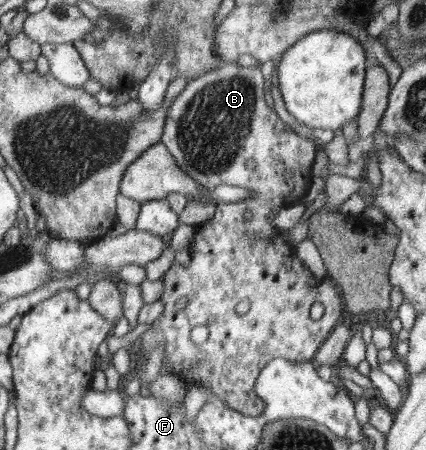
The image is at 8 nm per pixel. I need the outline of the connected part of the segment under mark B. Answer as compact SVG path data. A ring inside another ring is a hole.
M237 62L225 63L191 79L186 90L171 103L161 143L177 164L209 191L225 184L250 189L257 195L255 199L243 200L241 203L222 203L211 220L197 224L197 234L189 244L192 259L189 260L189 266L180 266L175 262L162 277L165 283L161 298L163 314L138 339L143 346L140 350L145 359L159 343L165 343L162 365L169 369L167 374L179 376L187 388L193 385L210 388L213 395L227 407L255 417L261 413L263 406L255 395L253 384L265 364L279 357L296 363L313 361L320 349L319 344L323 344L327 334L333 330L343 308L341 298L327 276L326 312L319 320L309 318L309 308L317 300L313 288L321 284L321 279L317 280L305 272L305 266L297 260L291 248L285 246L281 230L273 226L273 218L282 208L298 204L299 198L305 196L311 184L307 180L315 148L310 137L297 134L267 106L264 82L261 68L243 67ZM247 212L252 212L249 220ZM195 326L207 326L209 330L207 340L201 344L191 340Z

